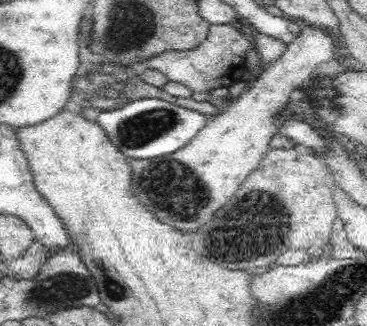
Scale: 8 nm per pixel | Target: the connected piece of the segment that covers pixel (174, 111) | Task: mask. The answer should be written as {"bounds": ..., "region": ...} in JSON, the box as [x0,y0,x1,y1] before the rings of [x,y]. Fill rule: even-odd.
{"bounds":[95,98,211,159],"region":[[[162,98],[133,100],[121,108],[95,112],[95,117],[103,125],[112,144],[133,159],[155,159],[176,152],[187,145],[211,118],[198,110],[178,106]]]}

